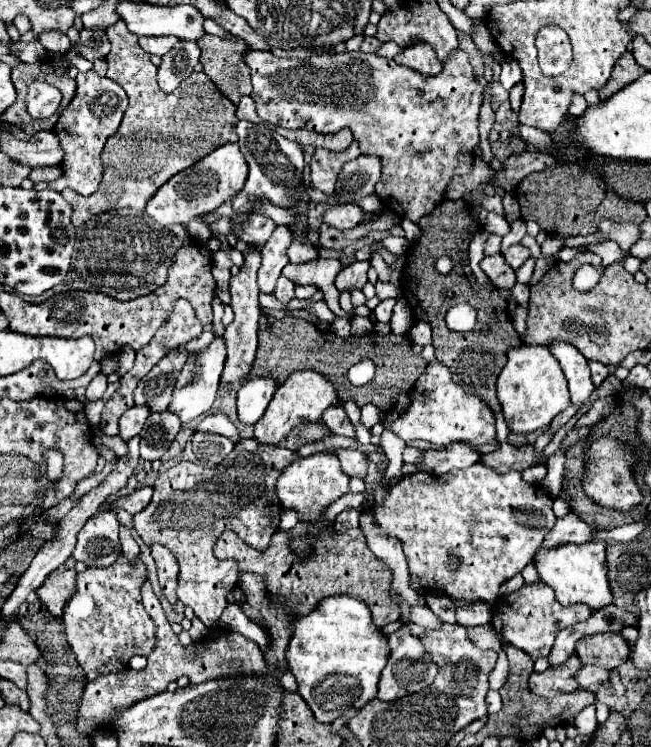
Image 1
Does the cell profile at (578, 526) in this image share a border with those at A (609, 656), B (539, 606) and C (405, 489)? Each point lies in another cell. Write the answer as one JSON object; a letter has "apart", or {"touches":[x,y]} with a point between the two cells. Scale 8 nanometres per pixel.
{"A":"apart","B":"apart","C":{"touches":[548,532]}}

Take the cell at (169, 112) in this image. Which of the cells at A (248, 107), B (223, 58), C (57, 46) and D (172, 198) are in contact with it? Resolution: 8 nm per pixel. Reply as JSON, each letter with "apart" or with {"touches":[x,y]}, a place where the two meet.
{"A":{"touches":[236,113]},"B":{"touches":[218,88]},"C":"apart","D":{"touches":[187,168]}}

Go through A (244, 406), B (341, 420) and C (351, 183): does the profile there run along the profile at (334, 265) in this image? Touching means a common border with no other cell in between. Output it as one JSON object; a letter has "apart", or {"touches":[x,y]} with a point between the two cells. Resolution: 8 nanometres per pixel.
{"A":"apart","B":"apart","C":"apart"}

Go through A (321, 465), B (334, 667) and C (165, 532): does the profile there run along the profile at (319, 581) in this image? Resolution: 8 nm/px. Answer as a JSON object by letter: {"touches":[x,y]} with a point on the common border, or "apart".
{"A":{"touches":[306,521]},"B":{"touches":[348,596]},"C":{"touches":[244,542]}}

